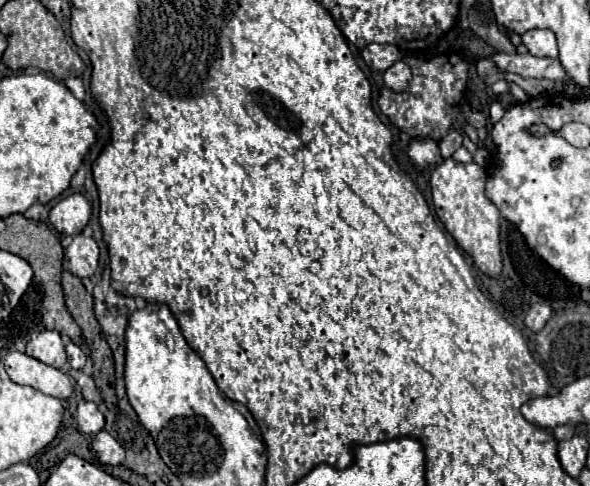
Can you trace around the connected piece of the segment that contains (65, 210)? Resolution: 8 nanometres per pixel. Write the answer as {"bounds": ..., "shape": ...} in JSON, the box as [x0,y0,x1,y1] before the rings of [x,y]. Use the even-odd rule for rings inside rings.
{"bounds":[49,194,91,234],"shape":[[[71,194],[65,200],[57,202],[51,212],[49,220],[57,228],[57,232],[65,234],[79,234],[91,218],[91,206],[83,194]]]}

